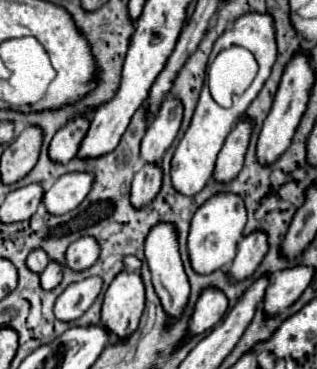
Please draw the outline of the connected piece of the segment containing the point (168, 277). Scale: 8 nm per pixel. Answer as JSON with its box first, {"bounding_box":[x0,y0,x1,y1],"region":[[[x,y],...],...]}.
{"bounding_box":[145,224,189,318],"region":[[[157,224],[147,240],[145,240],[145,258],[151,268],[151,278],[153,278],[153,288],[161,300],[161,306],[167,316],[179,318],[189,302],[189,280],[185,276],[179,248],[177,248],[177,232],[173,232],[173,224]]]}

